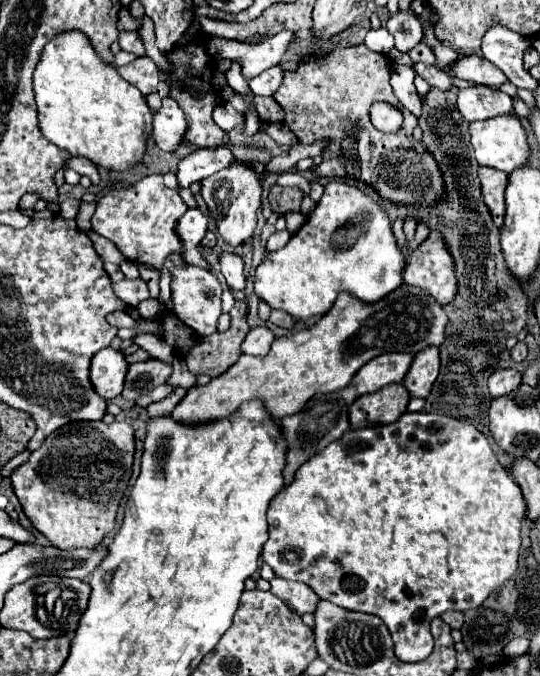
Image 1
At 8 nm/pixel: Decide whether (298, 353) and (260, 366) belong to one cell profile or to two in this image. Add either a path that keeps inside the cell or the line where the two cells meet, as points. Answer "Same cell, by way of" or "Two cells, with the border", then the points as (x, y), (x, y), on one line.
Same cell, by way of (268, 366)

